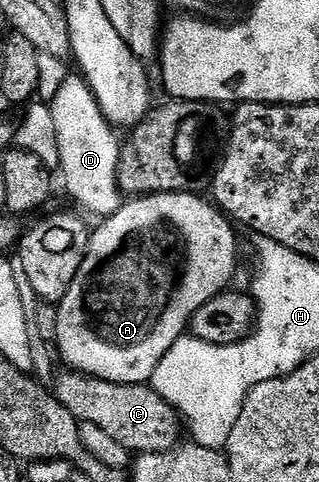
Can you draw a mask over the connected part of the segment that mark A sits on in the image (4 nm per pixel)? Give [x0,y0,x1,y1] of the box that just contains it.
[56,190,238,384]

